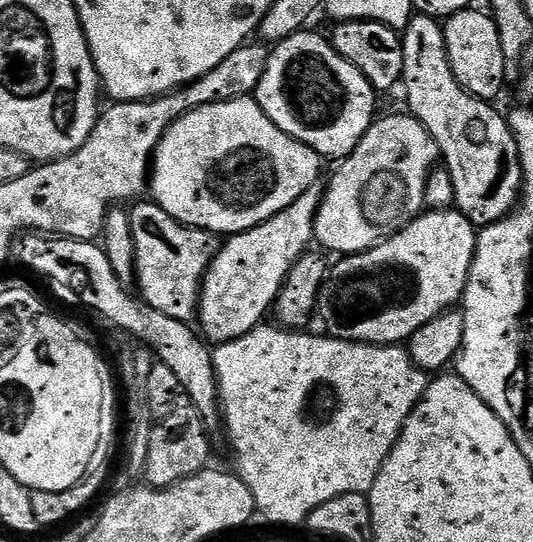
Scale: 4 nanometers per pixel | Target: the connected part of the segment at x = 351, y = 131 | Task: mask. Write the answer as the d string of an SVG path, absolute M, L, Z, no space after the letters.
M305 29L297 35L286 37L286 41L275 44L271 48L266 73L262 73L262 81L258 81L254 98L260 108L290 137L314 149L325 160L341 161L355 149L358 141L370 129L370 125L377 118L376 99L378 92L372 88L370 81L350 65L333 48L327 38L320 35L311 35L311 30Z

